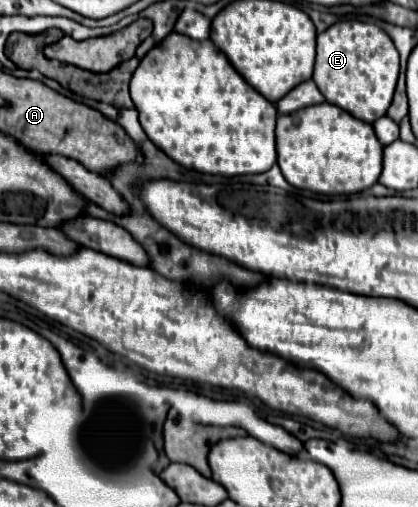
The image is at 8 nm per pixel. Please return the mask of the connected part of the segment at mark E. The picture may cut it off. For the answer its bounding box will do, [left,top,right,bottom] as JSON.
[313,21,399,123]

